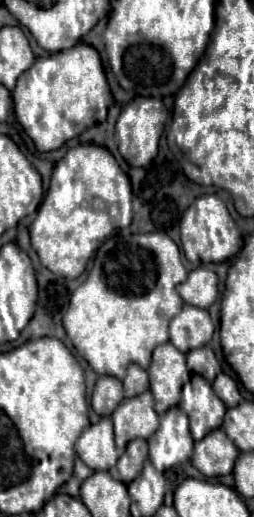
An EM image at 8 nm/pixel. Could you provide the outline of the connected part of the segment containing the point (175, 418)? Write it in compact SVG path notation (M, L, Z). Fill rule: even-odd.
M170 408L160 416L160 428L148 438L150 462L158 470L168 470L184 464L194 448L188 430L188 416L180 408Z

